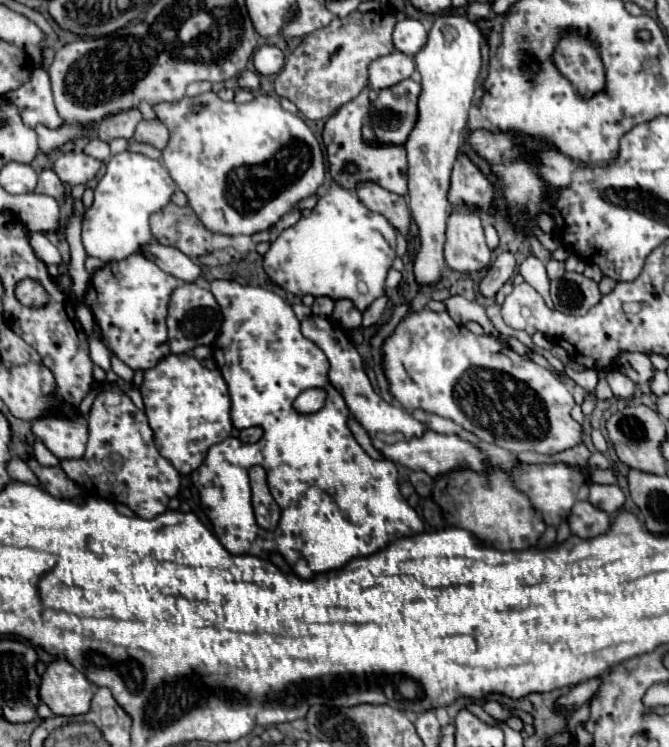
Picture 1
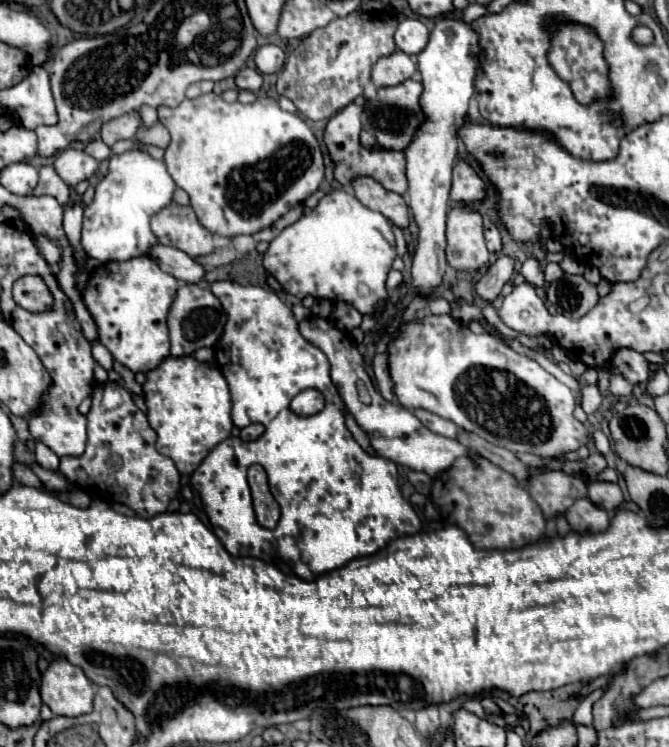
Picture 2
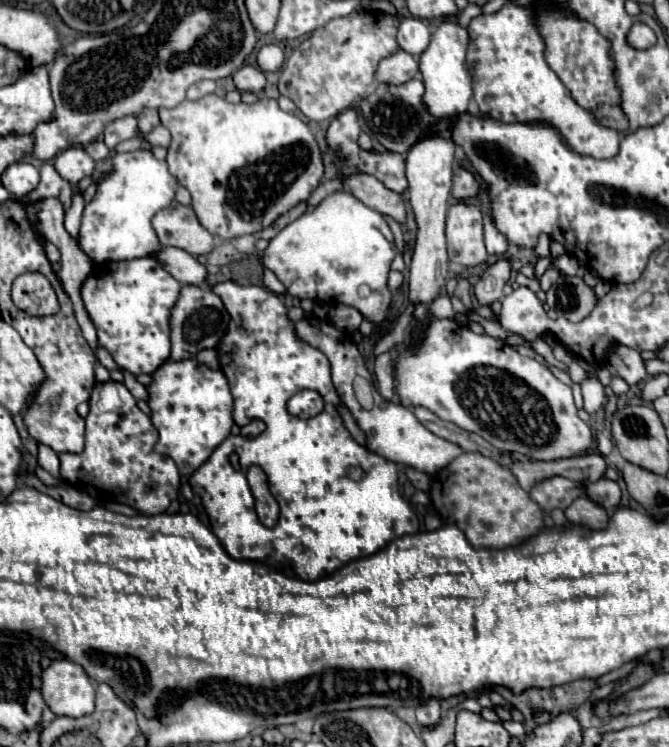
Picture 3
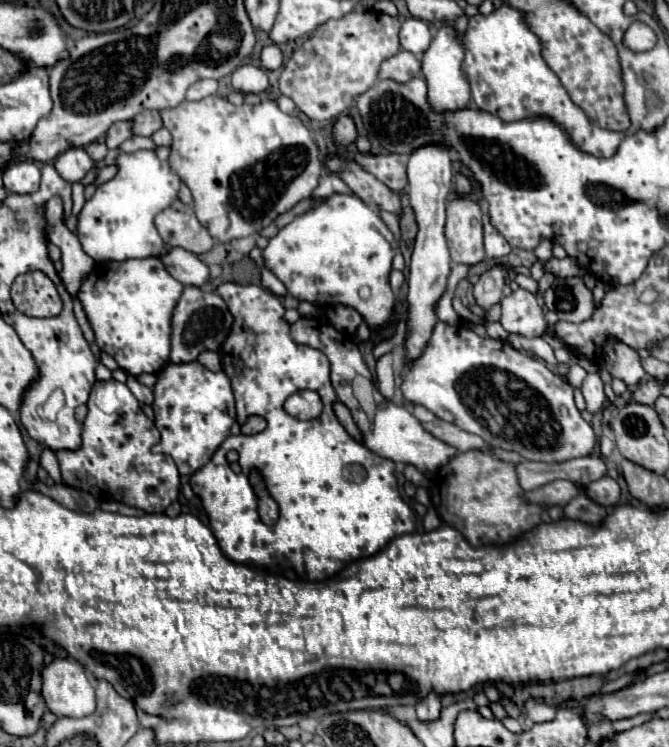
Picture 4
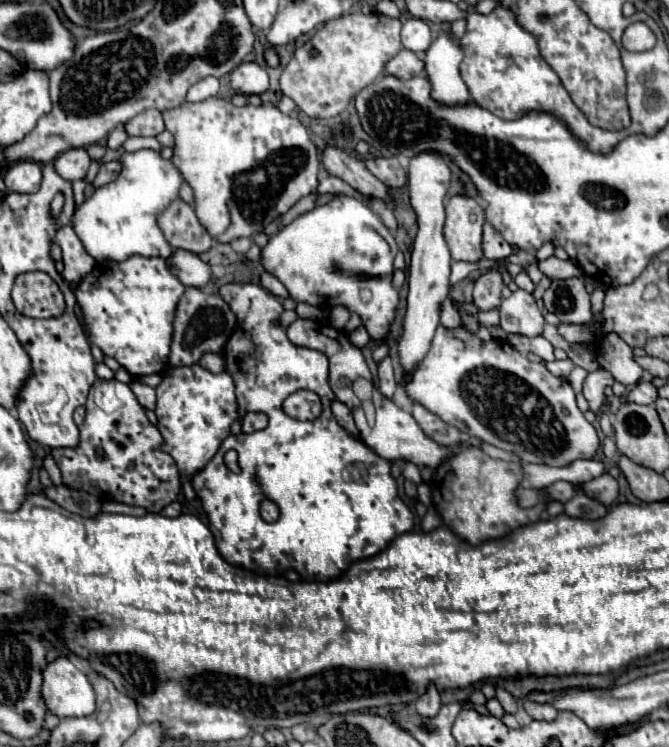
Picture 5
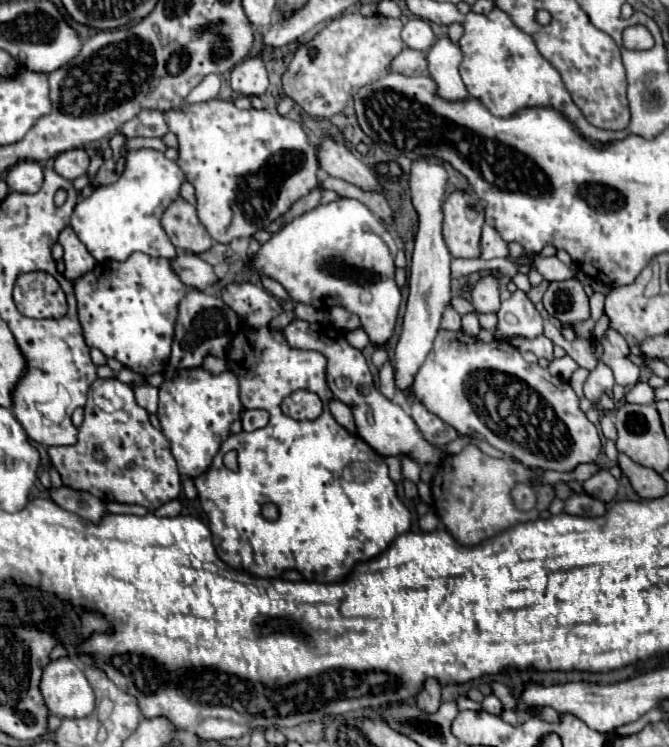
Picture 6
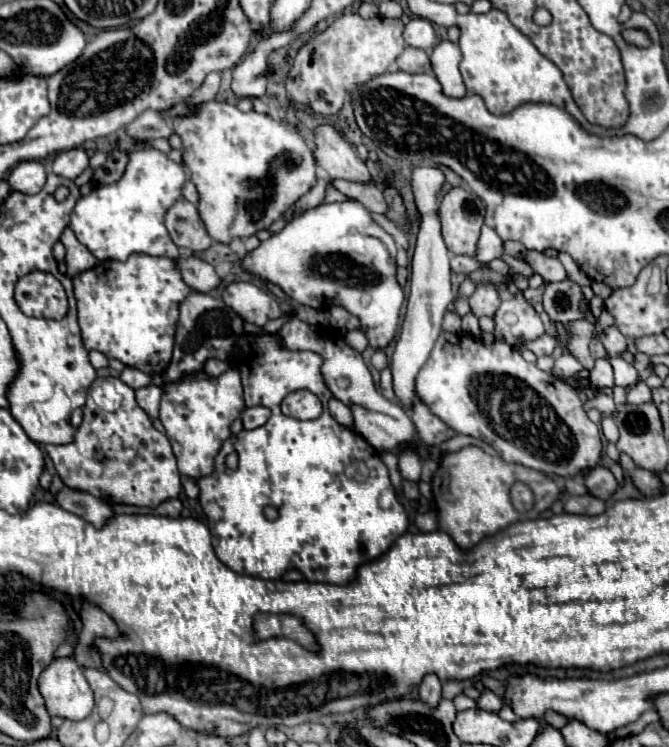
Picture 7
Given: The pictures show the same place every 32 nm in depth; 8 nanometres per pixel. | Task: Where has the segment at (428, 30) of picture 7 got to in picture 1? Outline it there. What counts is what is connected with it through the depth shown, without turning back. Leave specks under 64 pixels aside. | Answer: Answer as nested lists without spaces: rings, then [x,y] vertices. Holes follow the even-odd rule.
[[[406,18],[396,24],[392,40],[398,52],[414,56],[426,44],[426,30],[418,20]]]

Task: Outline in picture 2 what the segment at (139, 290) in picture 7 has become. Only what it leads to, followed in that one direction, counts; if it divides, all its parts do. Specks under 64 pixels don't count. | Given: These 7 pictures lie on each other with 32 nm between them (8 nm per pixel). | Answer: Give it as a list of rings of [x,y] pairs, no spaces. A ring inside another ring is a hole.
[[[134,256],[132,260],[124,262],[106,262],[90,272],[88,286],[82,294],[84,304],[88,306],[96,326],[98,326],[98,340],[112,352],[112,356],[122,362],[132,372],[148,372],[156,368],[164,358],[170,356],[170,342],[168,342],[168,326],[166,316],[172,304],[172,298],[178,288],[178,280],[158,268],[148,256]]]

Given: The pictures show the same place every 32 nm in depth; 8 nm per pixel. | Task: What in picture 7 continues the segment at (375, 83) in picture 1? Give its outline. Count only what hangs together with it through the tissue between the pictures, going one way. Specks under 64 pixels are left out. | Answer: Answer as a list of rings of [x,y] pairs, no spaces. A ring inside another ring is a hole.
[[[406,48],[398,58],[396,58],[396,68],[402,72],[412,72],[412,74],[430,74],[430,60],[428,52],[418,50],[418,48]]]

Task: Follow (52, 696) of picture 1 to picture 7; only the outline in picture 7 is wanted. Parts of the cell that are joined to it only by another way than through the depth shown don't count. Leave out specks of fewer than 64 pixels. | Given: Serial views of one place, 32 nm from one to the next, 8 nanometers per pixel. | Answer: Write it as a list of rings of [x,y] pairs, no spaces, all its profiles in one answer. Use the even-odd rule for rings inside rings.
[[[72,658],[52,660],[42,672],[38,686],[50,716],[82,720],[92,714],[94,694],[82,668]]]

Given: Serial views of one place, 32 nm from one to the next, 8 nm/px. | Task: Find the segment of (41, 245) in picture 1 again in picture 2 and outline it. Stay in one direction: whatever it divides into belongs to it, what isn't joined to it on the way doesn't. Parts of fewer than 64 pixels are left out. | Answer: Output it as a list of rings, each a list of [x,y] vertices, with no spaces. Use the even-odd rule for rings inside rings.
[[[34,236],[34,240],[36,240],[36,248],[40,248],[40,254],[44,256],[44,260],[50,266],[56,266],[62,260],[62,254],[60,254],[58,246],[52,244],[52,240],[48,240],[46,236]]]

